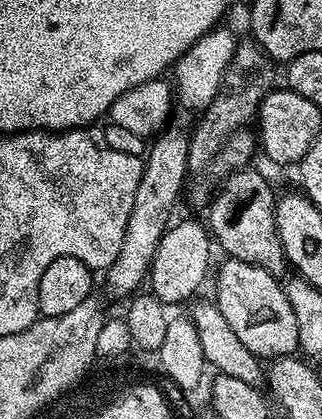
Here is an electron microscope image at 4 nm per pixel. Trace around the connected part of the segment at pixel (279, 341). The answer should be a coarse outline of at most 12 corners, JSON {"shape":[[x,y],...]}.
{"shape":[[232,258],[215,303],[258,358],[294,355],[299,326],[282,281]]}

